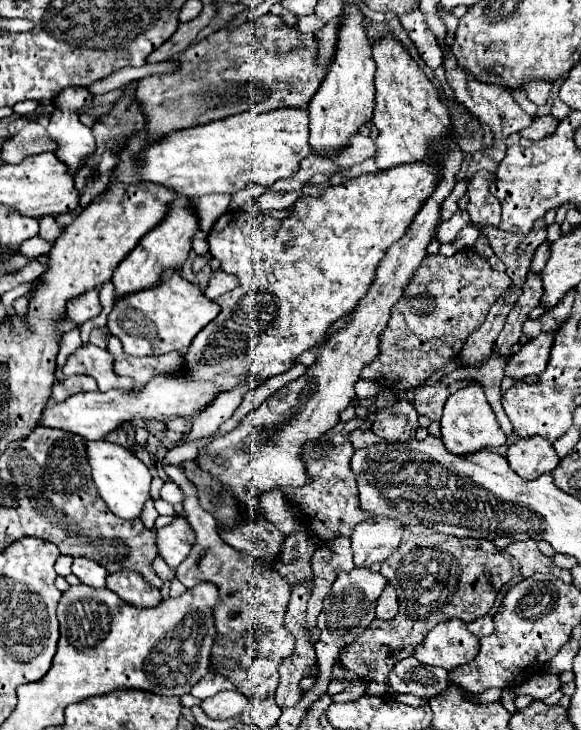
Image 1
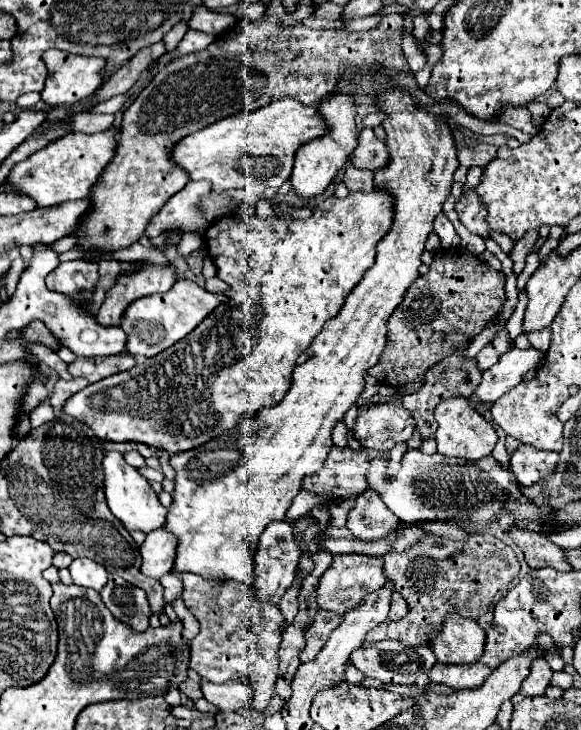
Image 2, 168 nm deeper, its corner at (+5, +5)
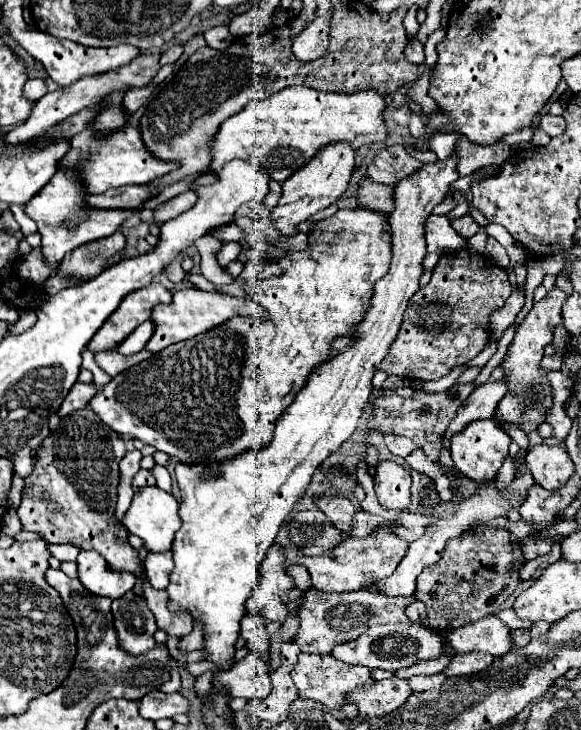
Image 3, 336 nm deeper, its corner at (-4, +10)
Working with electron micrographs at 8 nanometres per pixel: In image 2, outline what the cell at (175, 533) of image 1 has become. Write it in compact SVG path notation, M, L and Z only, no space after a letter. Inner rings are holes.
M166 527L148 533L146 541L140 545L142 573L152 579L160 579L164 573L172 571L176 561L176 541L176 535L172 535Z

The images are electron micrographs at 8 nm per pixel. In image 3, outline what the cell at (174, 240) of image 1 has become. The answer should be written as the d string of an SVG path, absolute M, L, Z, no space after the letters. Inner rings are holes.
M149 284L125 298L121 306L105 320L105 326L91 338L87 350L107 352L115 350L141 322L151 318L157 304L169 304L171 294L161 284Z

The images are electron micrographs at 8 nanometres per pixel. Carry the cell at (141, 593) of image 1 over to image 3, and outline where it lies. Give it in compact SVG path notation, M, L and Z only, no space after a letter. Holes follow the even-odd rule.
M129 592L125 598L113 600L111 612L121 650L131 656L141 656L155 648L153 634L157 624L143 598L135 598L133 592Z

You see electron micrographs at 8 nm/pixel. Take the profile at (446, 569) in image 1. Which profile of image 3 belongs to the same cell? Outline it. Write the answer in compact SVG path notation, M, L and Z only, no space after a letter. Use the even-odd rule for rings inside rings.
M479 526L475 534L451 538L441 560L425 568L417 578L415 596L429 608L423 624L439 634L449 634L457 626L497 614L497 608L519 586L519 570L509 570L517 558L521 558L521 540L505 528Z

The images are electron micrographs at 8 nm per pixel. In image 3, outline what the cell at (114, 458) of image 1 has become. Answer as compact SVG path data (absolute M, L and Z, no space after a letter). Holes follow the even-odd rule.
M147 486L147 488L141 488L133 496L131 508L123 516L123 524L131 534L135 534L143 540L143 544L149 552L167 552L173 548L175 532L181 526L181 518L177 514L177 508L179 508L179 504L169 492L163 492L157 486L151 486L151 488Z

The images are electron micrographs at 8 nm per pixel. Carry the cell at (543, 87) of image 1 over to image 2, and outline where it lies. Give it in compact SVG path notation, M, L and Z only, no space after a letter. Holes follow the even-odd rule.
M530 101L528 105L526 105L526 109L532 113L532 117L542 125L546 119L548 119L548 115L552 113L552 109L546 105L546 103L538 103L538 101Z

